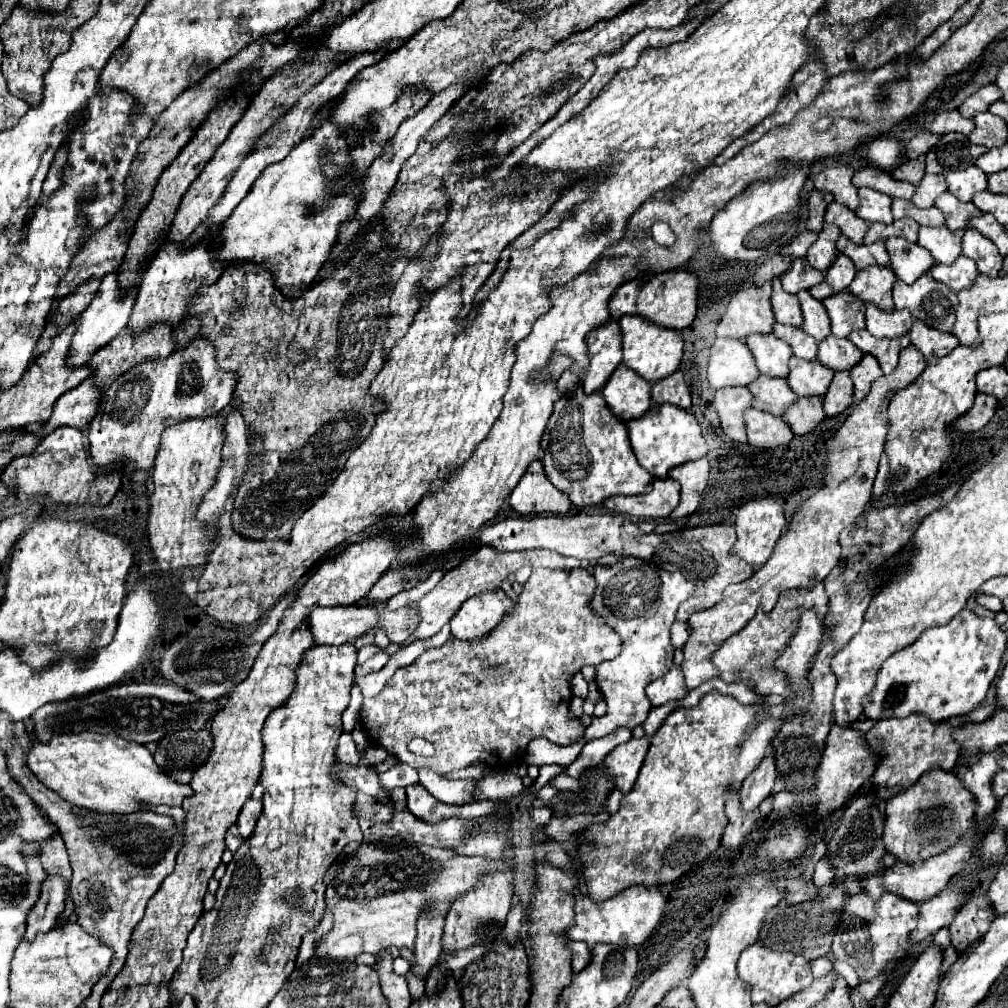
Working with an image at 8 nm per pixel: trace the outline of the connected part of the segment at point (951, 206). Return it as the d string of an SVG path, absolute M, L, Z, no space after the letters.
M952 193L940 195L938 201L936 201L936 207L944 213L946 227L950 231L968 229L968 219L970 217L976 217L976 215L982 215L980 211L976 211L976 205L974 203L962 203Z

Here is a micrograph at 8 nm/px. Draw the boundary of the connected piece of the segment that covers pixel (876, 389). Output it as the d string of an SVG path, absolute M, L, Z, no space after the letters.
M910 345L900 351L900 361L896 369L890 375L882 375L872 383L872 389L866 395L866 399L854 407L844 425L837 430L832 439L828 440L828 456L824 465L826 471L822 477L824 487L798 507L788 525L788 531L778 539L772 557L760 569L756 569L750 579L738 585L728 585L728 589L724 589L722 593L722 599L714 607L698 611L690 617L692 633L684 645L682 661L682 673L688 691L700 687L710 679L720 677L716 665L710 663L716 647L720 647L720 643L724 643L724 639L732 637L736 631L744 629L758 609L772 611L780 591L814 587L816 583L824 581L828 573L836 567L842 553L842 547L838 543L840 531L852 525L870 501L872 483L878 473L878 461L884 451L884 441L888 433L886 429L888 403L892 395L908 387L908 383L912 383L912 379L916 379L920 371L924 371L924 367L926 361L916 347Z

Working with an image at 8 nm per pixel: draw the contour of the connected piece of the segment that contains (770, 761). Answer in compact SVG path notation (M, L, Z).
M768 745L768 751L766 751L764 759L760 761L760 765L742 783L740 799L742 799L742 807L746 811L752 811L754 807L760 805L762 799L766 799L770 795L776 773L778 773L776 771L776 749L774 749L774 745Z

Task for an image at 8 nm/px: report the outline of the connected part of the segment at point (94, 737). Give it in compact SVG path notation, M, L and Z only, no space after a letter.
M60 733L50 743L38 743L34 739L28 767L40 783L64 801L96 813L130 815L144 811L146 805L182 805L182 799L192 795L192 787L170 779L144 745L120 739L116 733Z

